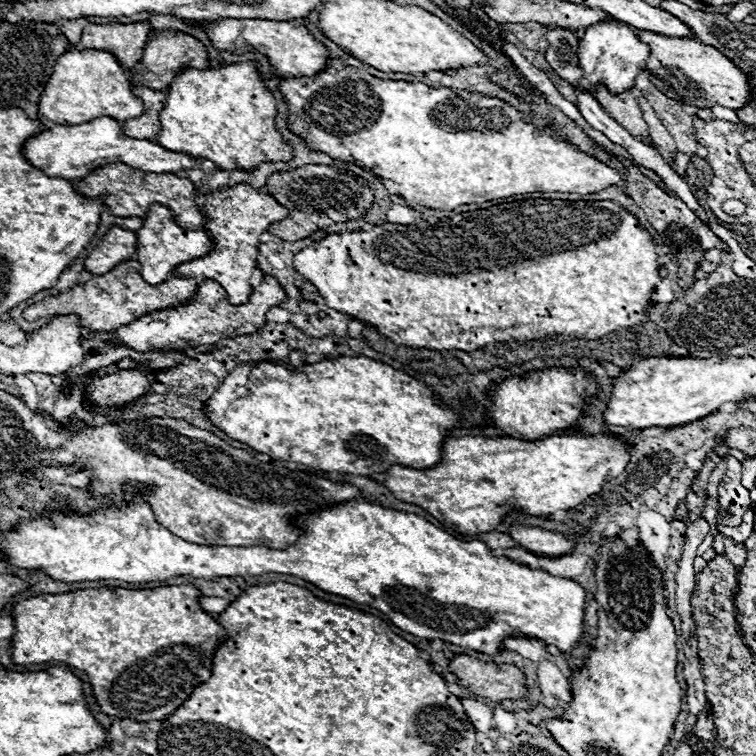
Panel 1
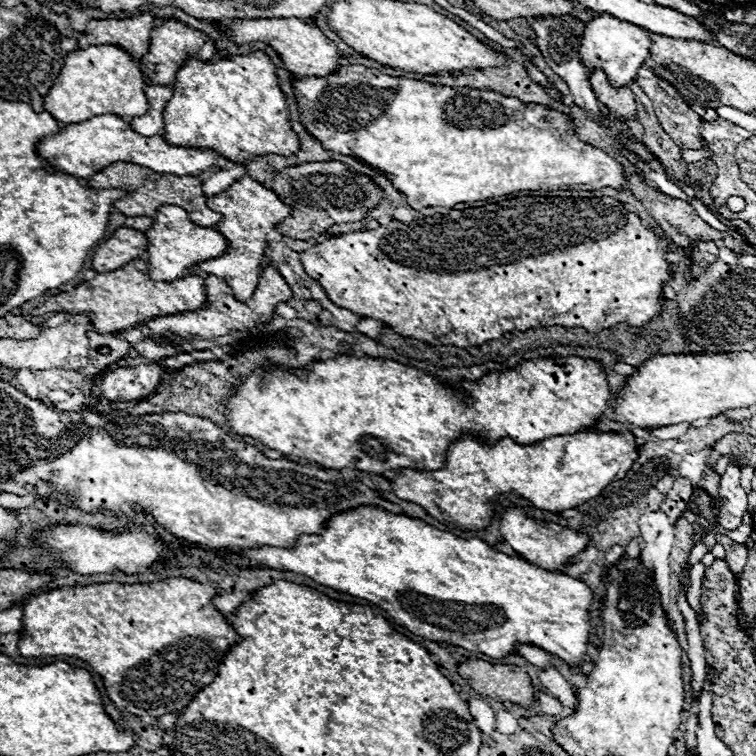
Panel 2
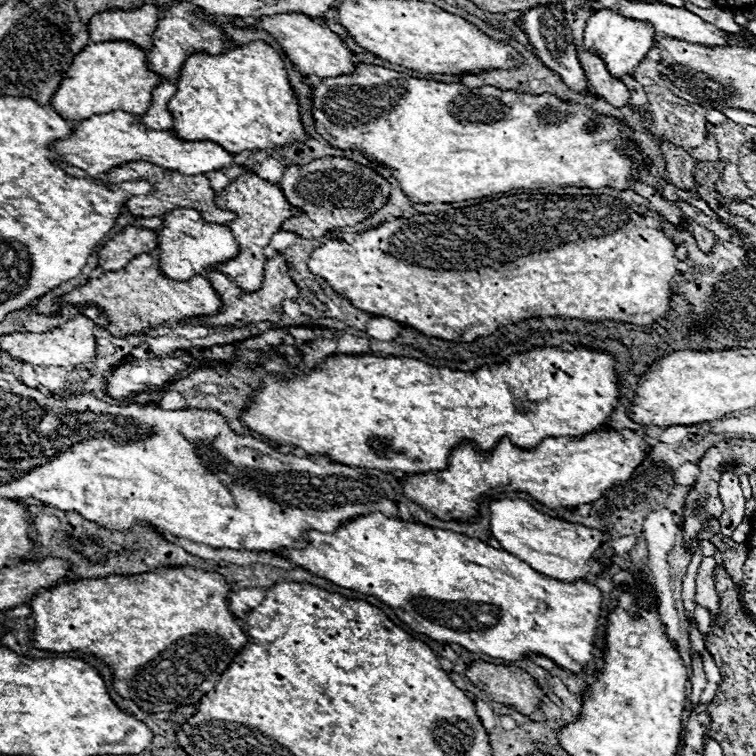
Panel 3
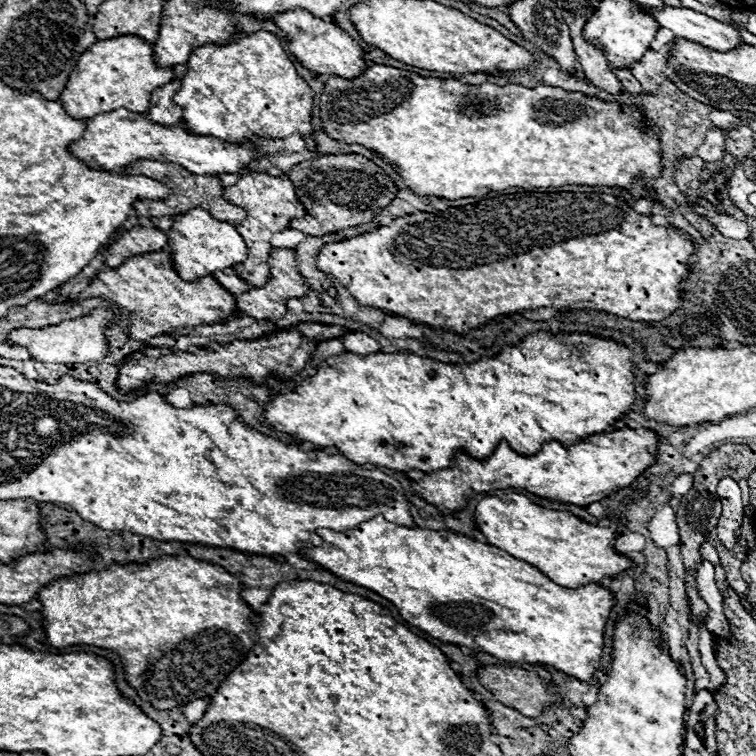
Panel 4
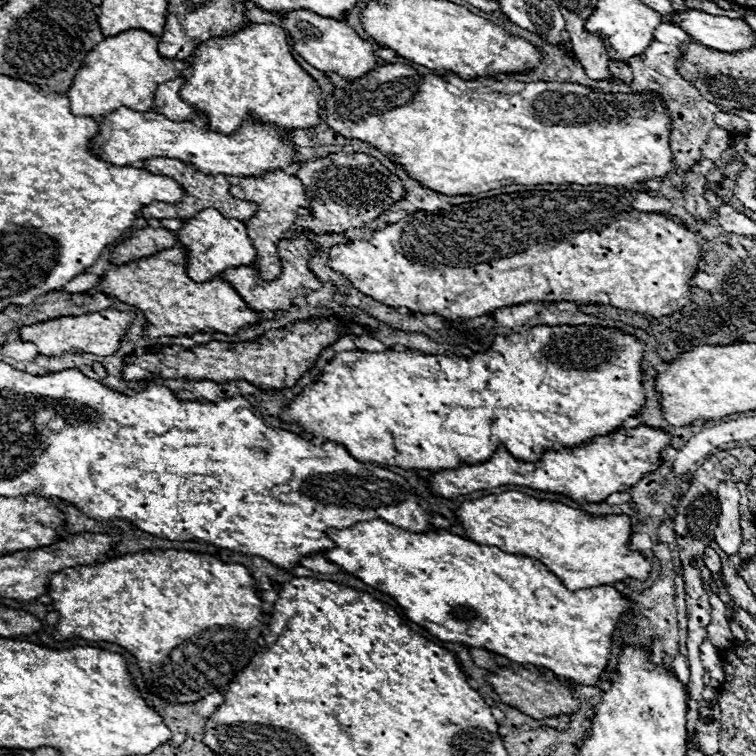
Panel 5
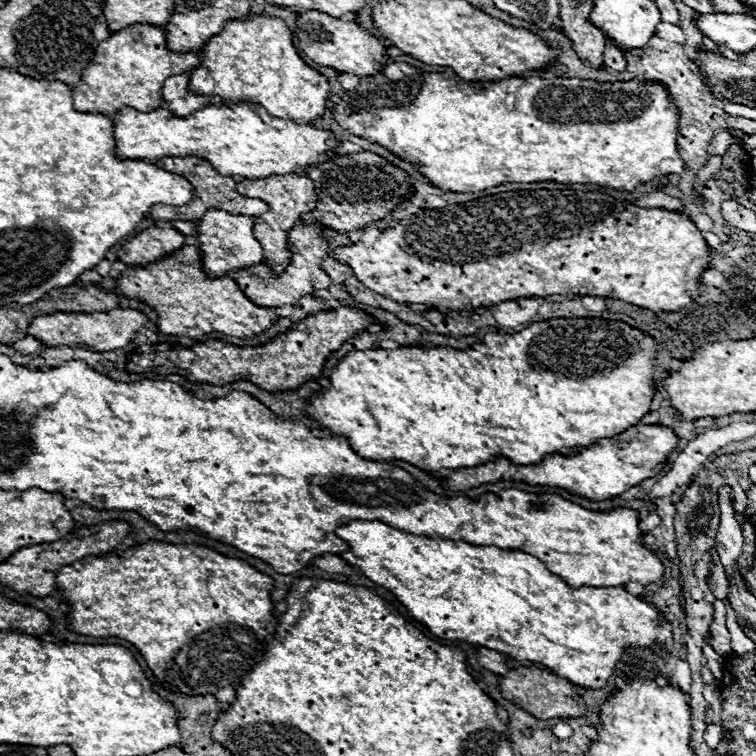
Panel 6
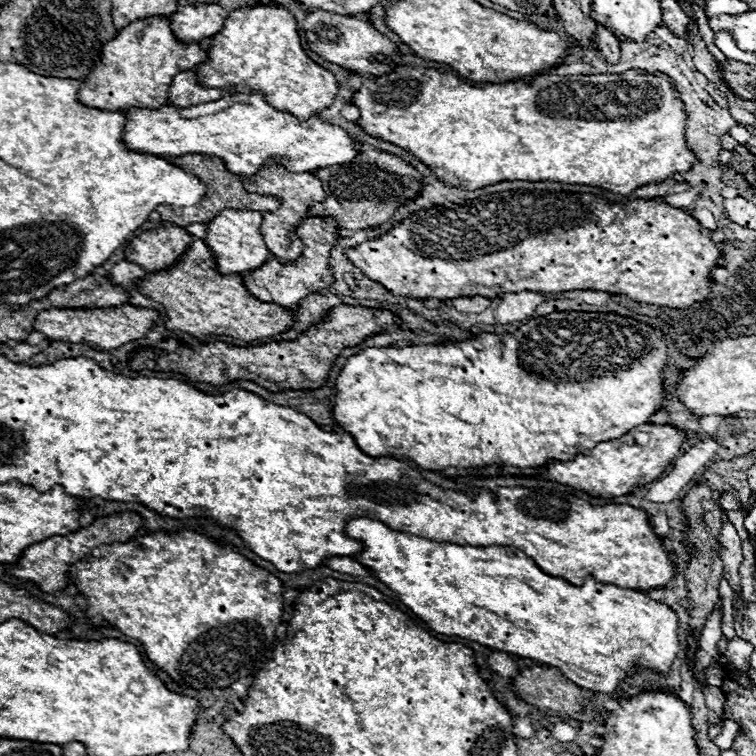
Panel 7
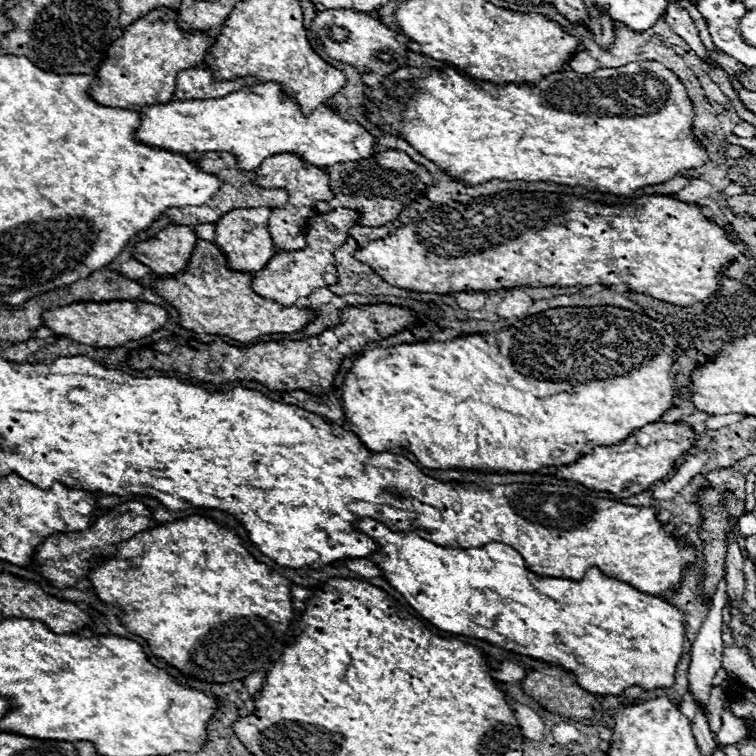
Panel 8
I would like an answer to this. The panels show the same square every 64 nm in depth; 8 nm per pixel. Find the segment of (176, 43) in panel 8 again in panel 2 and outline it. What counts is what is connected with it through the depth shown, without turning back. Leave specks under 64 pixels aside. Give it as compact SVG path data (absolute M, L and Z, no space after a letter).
M88 46L70 52L44 100L44 110L62 124L76 124L100 114L116 114L122 118L142 116L148 110L144 98L144 76L122 48L116 46Z

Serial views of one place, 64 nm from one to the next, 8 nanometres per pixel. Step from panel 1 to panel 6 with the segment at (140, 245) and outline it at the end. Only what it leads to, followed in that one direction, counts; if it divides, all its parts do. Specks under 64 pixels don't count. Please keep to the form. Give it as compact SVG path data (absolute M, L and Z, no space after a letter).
M210 208L210 212L206 212L202 216L202 220L196 222L198 228L196 228L194 238L196 238L196 246L200 250L200 256L202 256L204 272L210 278L240 270L242 266L248 268L248 266L264 260L260 244L252 232L252 224L254 224L252 216L230 216L228 212L218 212L216 208Z

